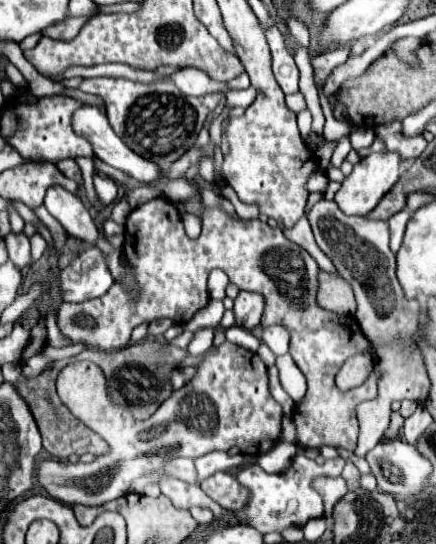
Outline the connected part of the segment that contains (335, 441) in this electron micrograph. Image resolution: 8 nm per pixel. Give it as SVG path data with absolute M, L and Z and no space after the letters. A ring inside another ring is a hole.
M157 197L129 213L125 223L123 255L137 273L137 281L143 289L135 311L129 311L129 297L115 283L111 291L99 299L79 305L61 305L57 313L57 325L65 337L69 337L73 343L87 343L99 349L123 349L129 343L131 331L143 321L169 317L175 323L187 323L195 311L209 303L207 277L211 269L225 269L229 281L239 289L263 295L263 327L279 323L291 333L289 353L307 377L307 395L297 405L293 415L297 425L297 443L307 449L331 445L353 451L357 447L357 405L377 397L377 379L381 373L371 369L367 381L349 391L339 391L335 385L335 375L349 357L371 355L371 343L353 317L327 311L317 303L319 265L305 249L287 241L279 227L273 229L259 219L235 223L221 209L205 209L203 231L197 239L191 239L185 233L179 209L171 201ZM79 313L89 315L95 325L79 327L75 321Z

